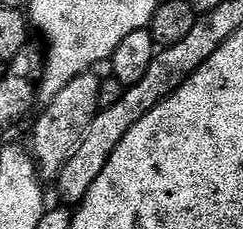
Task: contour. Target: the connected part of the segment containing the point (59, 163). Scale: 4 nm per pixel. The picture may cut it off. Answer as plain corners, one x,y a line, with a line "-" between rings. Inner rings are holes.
87,70
79,77
67,81
59,93
55,93
53,100
44,104
40,109
41,116
33,123
33,132
29,135
28,150
37,164
37,173
42,180
56,180
58,173
67,165
67,161
75,153
75,149
83,141
91,121
95,118
101,107
99,101
99,85
102,76

